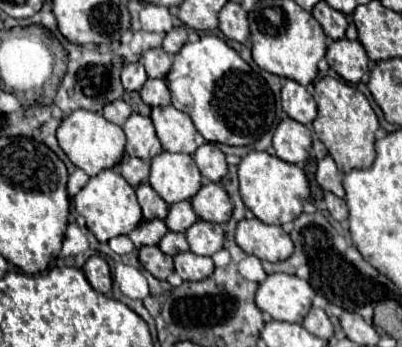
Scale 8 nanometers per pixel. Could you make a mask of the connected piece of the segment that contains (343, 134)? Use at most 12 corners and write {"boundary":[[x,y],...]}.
{"boundary":[[316,83],[314,131],[338,169],[374,163],[378,117],[356,87]]}

